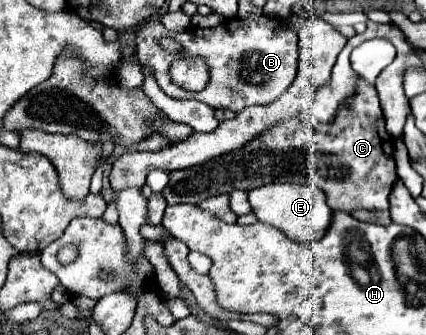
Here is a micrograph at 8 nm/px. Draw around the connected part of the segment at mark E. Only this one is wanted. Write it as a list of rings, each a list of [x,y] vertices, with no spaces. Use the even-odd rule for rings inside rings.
[[[268,184],[256,190],[250,190],[250,206],[260,222],[282,230],[290,240],[302,244],[320,242],[326,230],[332,224],[332,208],[326,202],[326,194],[310,184]]]

